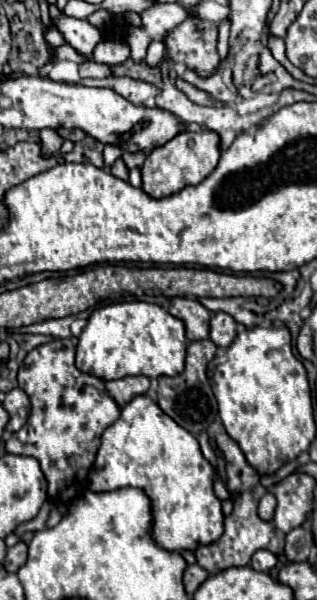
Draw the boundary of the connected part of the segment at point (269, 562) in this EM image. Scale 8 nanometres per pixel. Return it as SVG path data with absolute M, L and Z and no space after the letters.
M256 551L250 567L256 571L270 571L276 565L276 555L270 551Z

